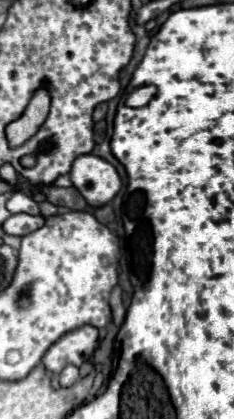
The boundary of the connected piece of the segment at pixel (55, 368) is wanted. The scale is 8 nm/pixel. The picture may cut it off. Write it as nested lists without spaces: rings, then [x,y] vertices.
[[[82,326],[64,334],[56,344],[52,344],[42,358],[42,364],[50,372],[60,372],[66,364],[80,366],[82,362],[92,358],[96,346],[98,346],[98,328]]]

